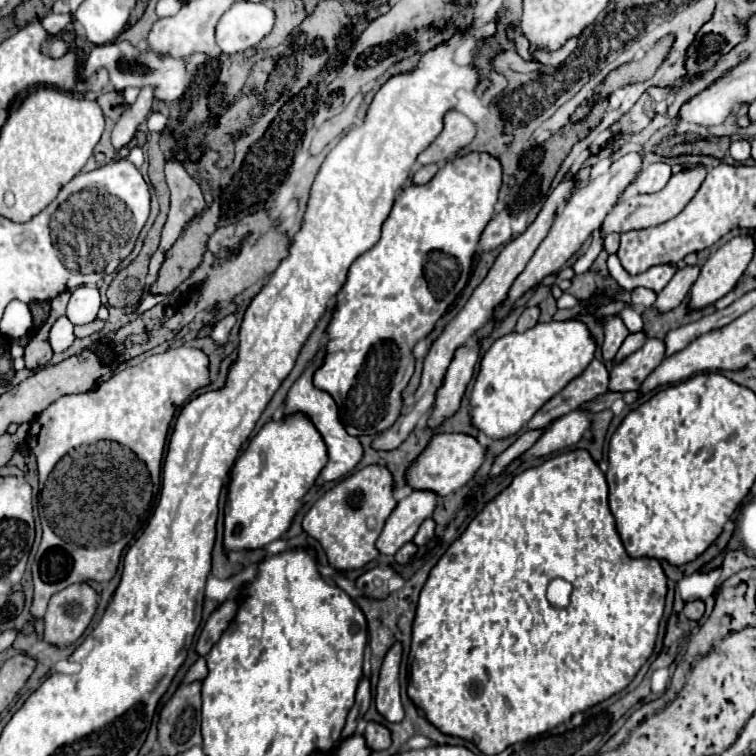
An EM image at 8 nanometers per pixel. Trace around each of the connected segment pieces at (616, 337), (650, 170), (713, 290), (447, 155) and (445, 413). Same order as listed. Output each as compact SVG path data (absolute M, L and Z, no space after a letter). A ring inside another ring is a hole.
M607 315L597 319L597 323L603 327L603 343L601 343L601 353L605 361L611 361L621 347L623 339L629 335L629 329L621 321L619 315Z
M653 163L639 173L639 177L635 179L635 187L639 193L655 193L667 185L669 177L671 177L671 167L667 163Z
M735 235L727 243L723 243L713 255L709 255L709 259L701 265L697 281L691 287L691 307L703 309L703 307L715 303L717 299L721 299L723 295L727 295L735 287L735 283L739 281L743 271L747 269L753 253L755 253L755 239L751 235Z
M449 109L443 117L443 131L423 153L419 153L417 163L441 165L447 159L451 159L459 149L467 147L473 141L473 137L475 137L475 123L463 113Z
M479 345L473 349L471 347L457 349L457 353L449 365L449 371L445 375L443 387L437 391L435 409L427 421L429 427L437 427L443 419L451 417L459 409L461 399L467 389L467 383L473 377L477 361L479 361Z

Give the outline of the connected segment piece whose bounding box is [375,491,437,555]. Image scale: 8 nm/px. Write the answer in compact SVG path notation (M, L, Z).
M413 491L409 497L399 501L375 543L379 555L395 555L405 543L409 543L419 525L431 517L435 503L437 495L433 491Z

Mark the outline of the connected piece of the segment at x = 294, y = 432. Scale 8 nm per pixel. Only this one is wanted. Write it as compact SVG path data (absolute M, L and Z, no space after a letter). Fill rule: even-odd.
M305 415L269 421L251 439L247 451L237 459L231 473L223 529L225 553L263 549L271 541L283 537L301 507L301 499L313 487L325 463L327 447Z

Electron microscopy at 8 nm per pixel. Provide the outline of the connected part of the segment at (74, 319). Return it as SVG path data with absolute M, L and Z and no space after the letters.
M83 285L71 291L71 299L67 305L67 317L73 325L83 325L97 317L99 307L101 307L101 299L99 299L97 287Z

